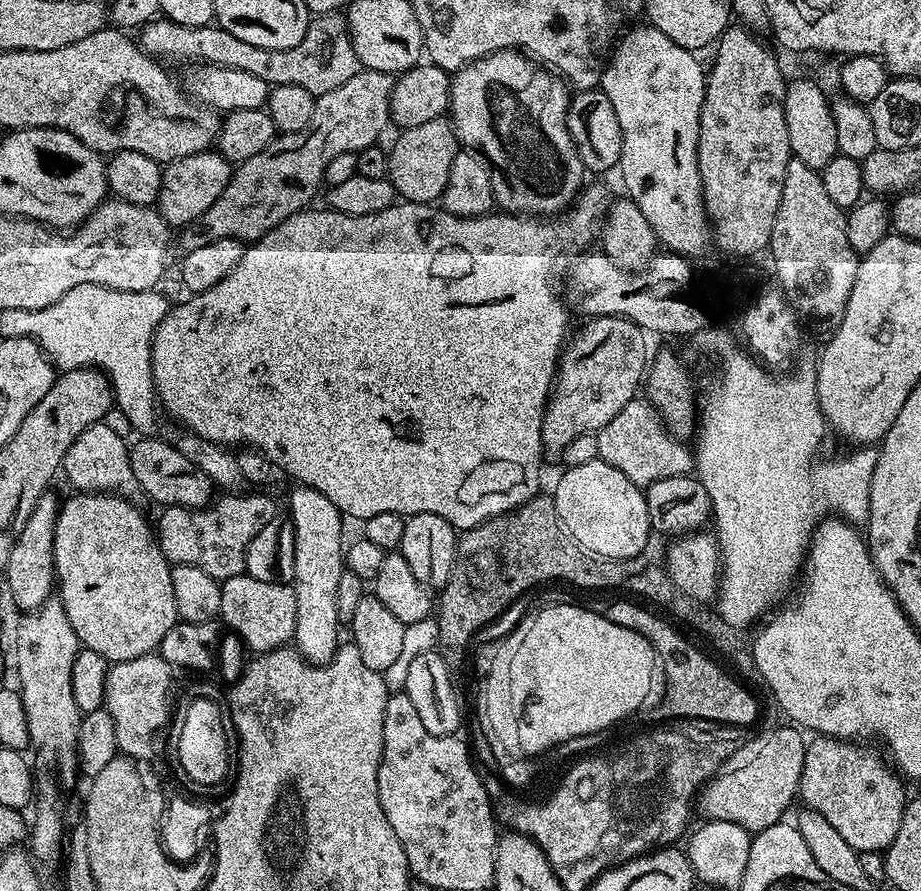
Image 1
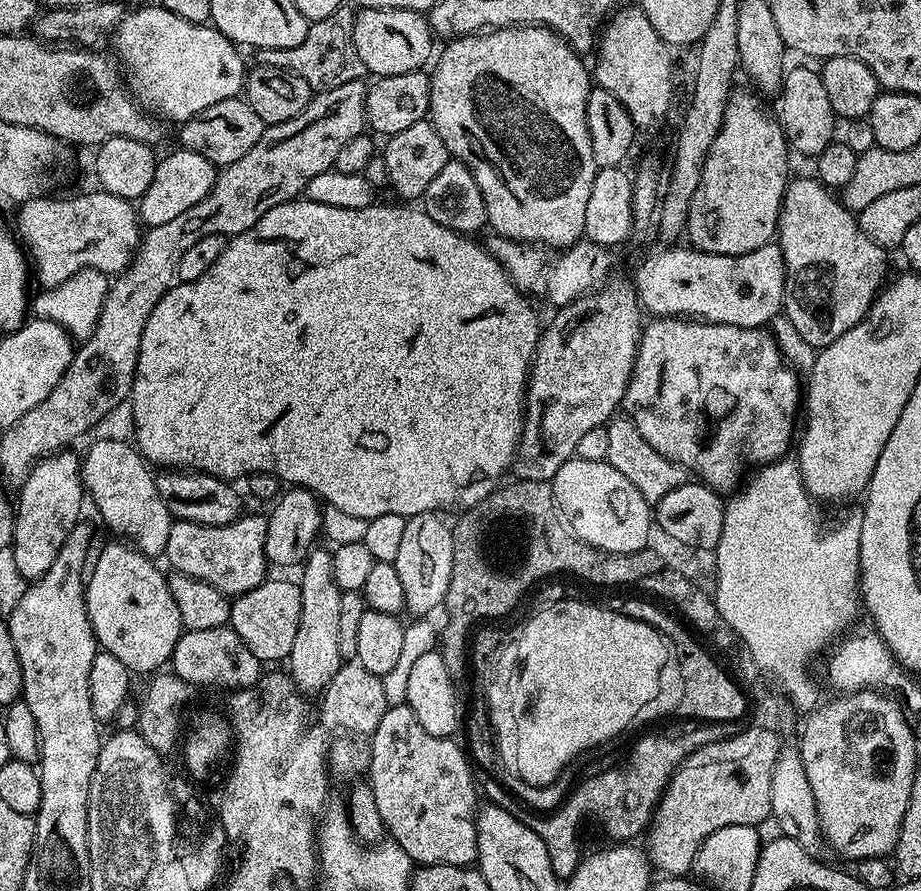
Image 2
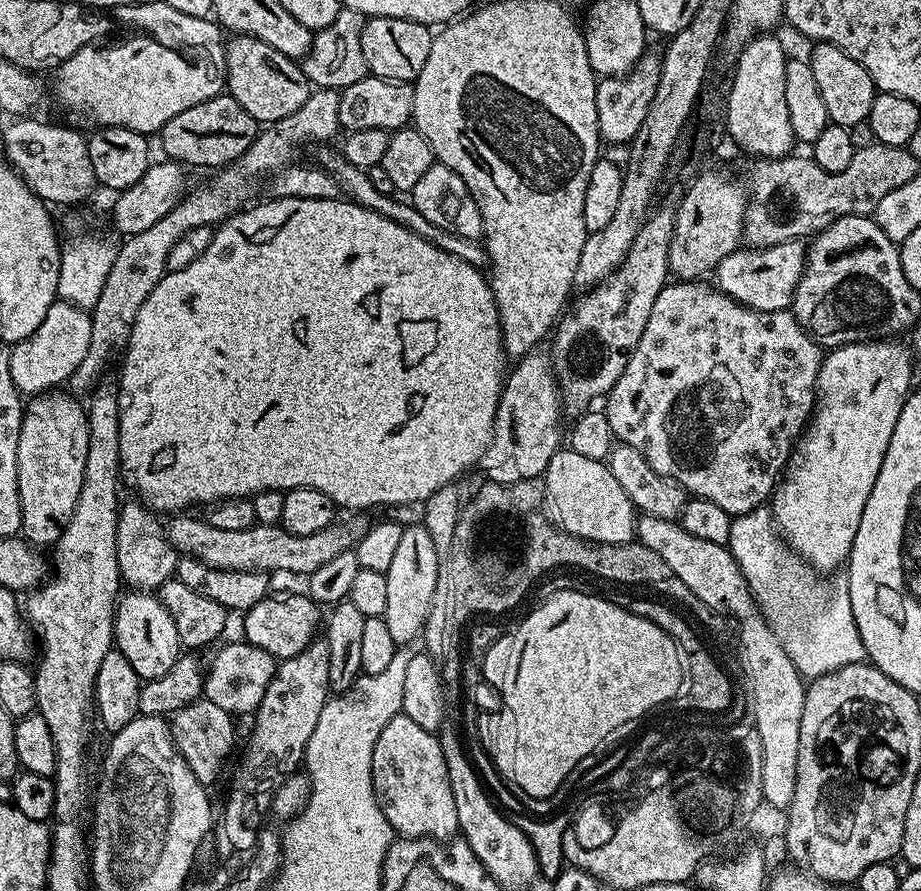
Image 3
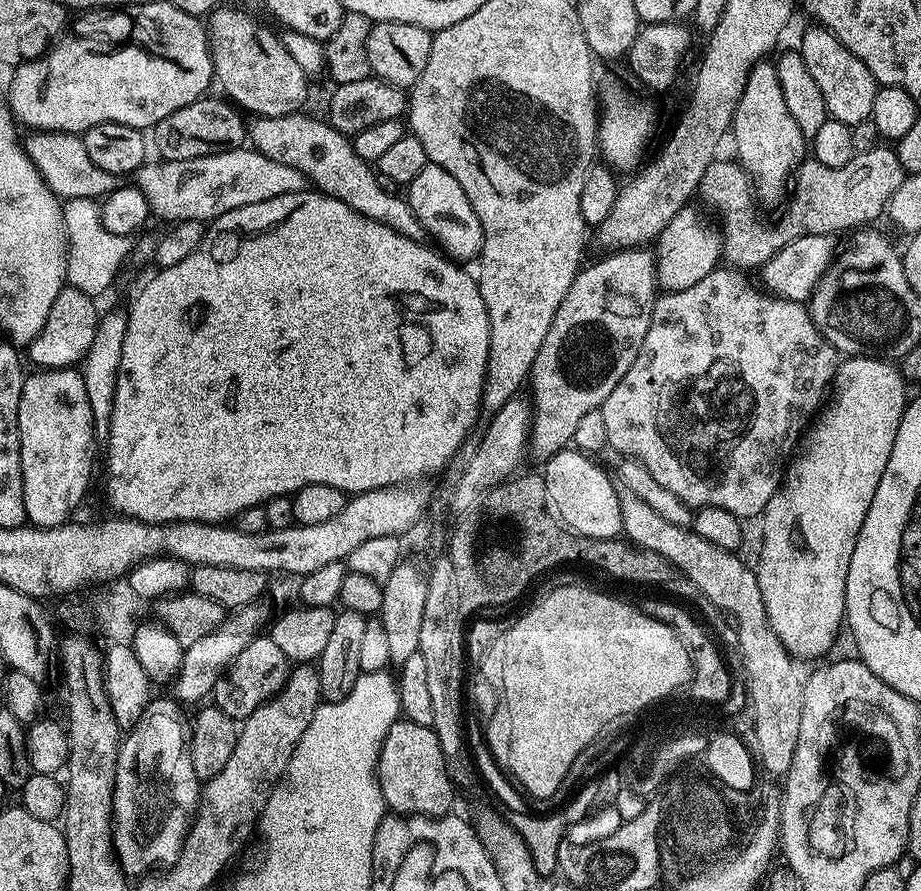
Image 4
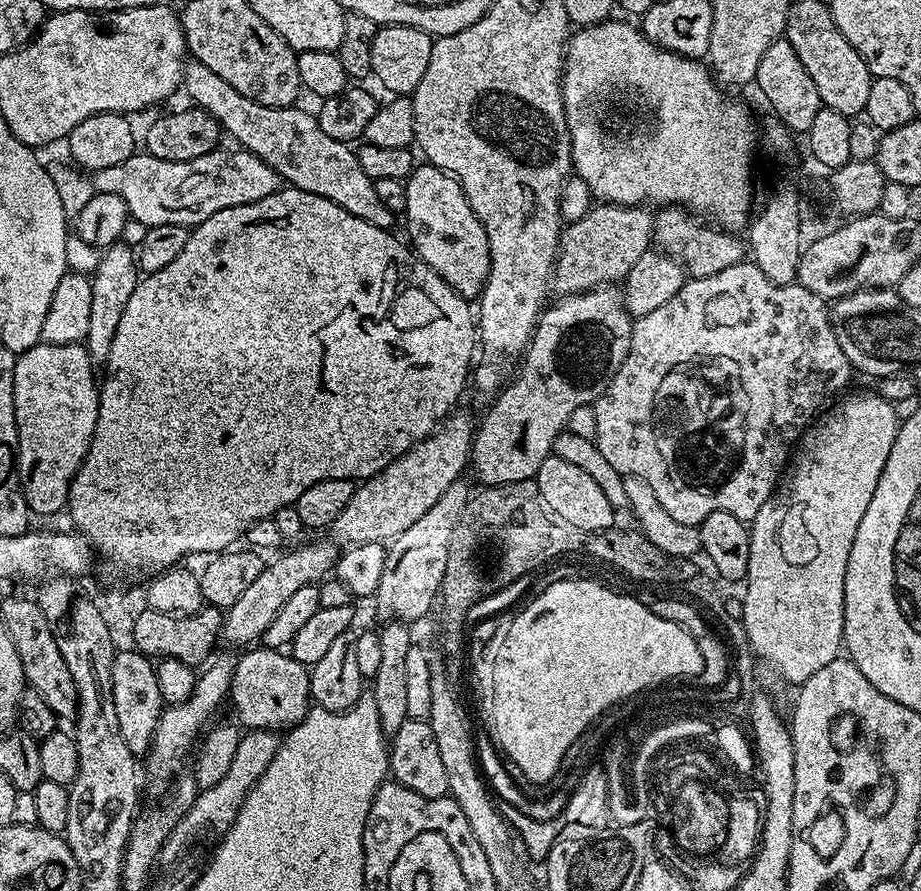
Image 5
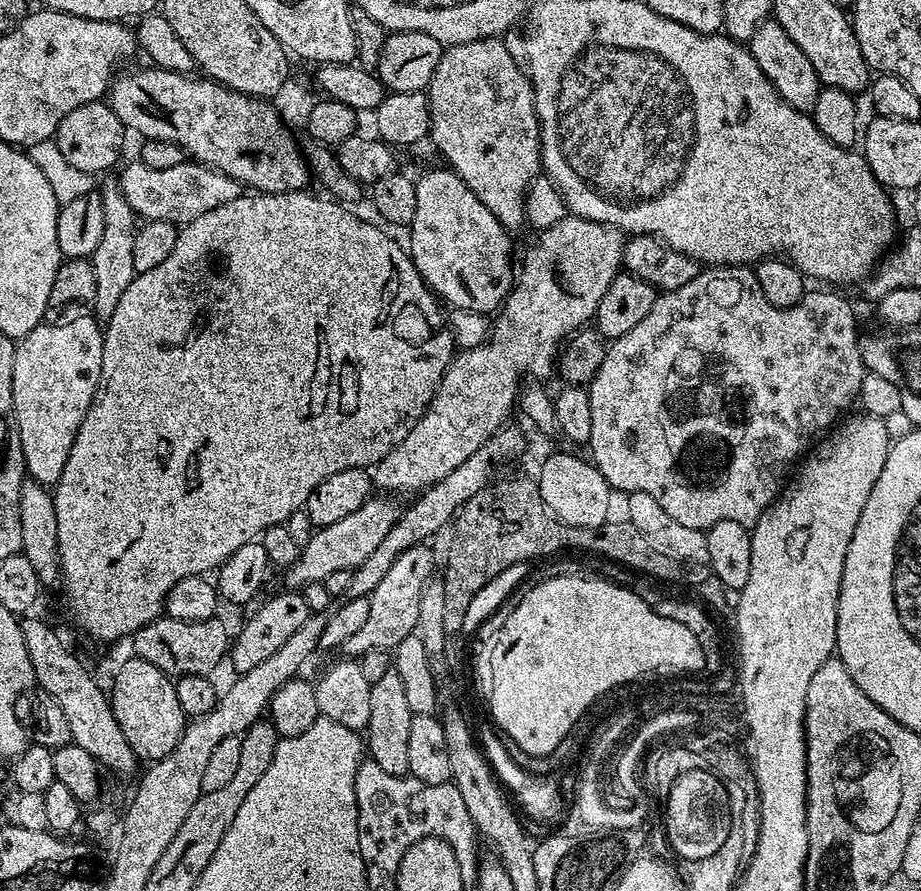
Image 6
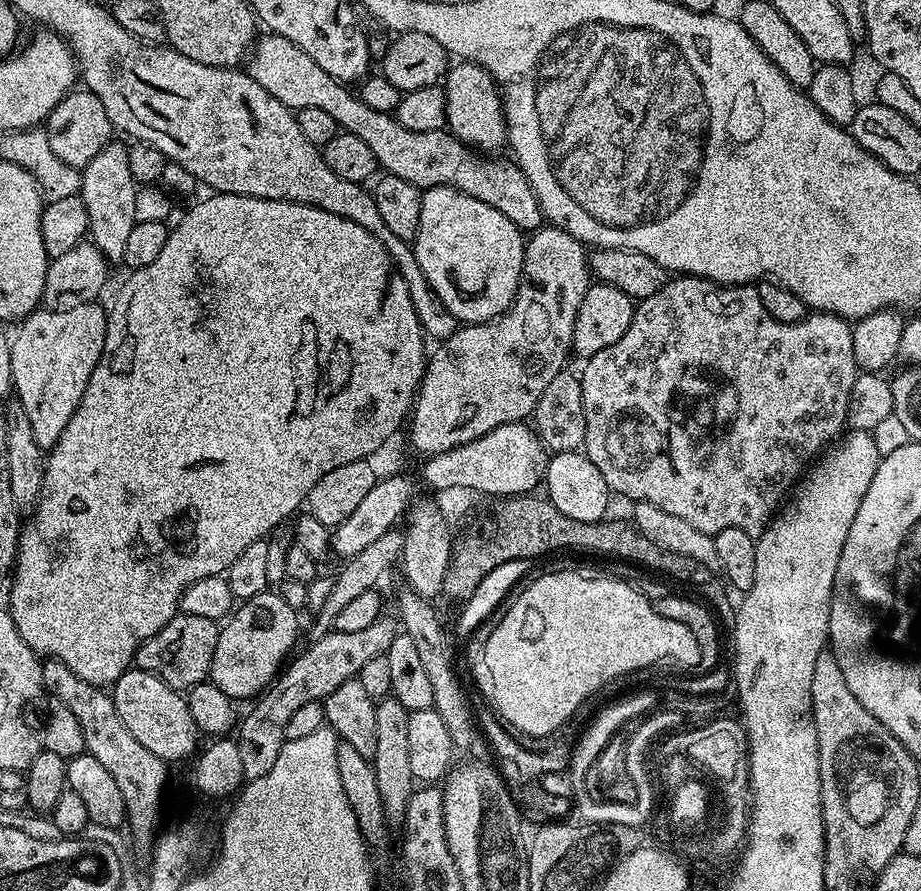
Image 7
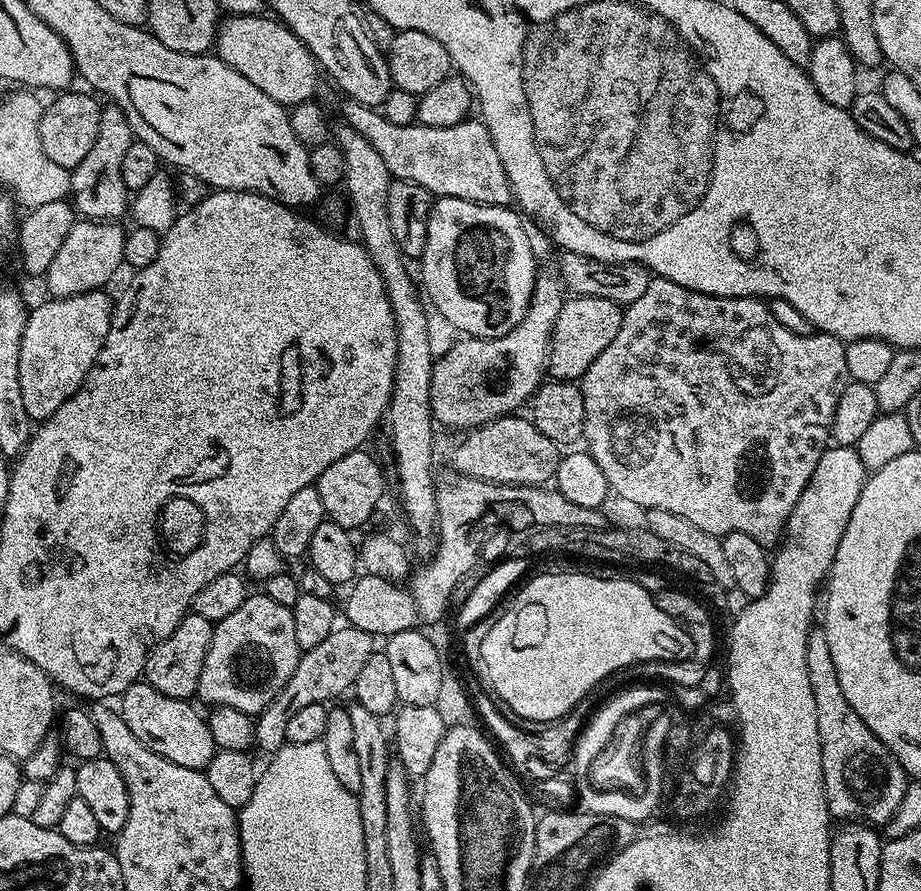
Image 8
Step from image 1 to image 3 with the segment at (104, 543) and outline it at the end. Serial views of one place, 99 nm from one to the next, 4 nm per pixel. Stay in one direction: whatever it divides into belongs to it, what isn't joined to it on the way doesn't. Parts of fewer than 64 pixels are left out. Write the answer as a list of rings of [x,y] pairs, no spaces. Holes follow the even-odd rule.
[[[128,590],[119,597],[112,618],[115,651],[126,654],[126,662],[134,666],[141,681],[161,678],[182,655],[182,645],[174,618],[162,606],[159,595],[148,590]]]

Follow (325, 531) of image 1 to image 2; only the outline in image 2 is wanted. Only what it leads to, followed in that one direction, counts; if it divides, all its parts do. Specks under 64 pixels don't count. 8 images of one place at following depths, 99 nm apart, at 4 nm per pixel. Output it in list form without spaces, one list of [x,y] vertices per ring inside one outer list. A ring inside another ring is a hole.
[[[320,546],[313,547],[308,557],[304,559],[302,565],[304,573],[298,577],[300,593],[302,594],[302,614],[298,618],[298,634],[294,637],[294,646],[290,646],[290,654],[286,661],[286,671],[292,677],[297,689],[301,693],[316,692],[323,693],[324,689],[338,674],[342,657],[338,650],[338,609],[340,606],[340,588],[334,582],[334,566],[332,565],[332,553],[325,550],[323,552]]]

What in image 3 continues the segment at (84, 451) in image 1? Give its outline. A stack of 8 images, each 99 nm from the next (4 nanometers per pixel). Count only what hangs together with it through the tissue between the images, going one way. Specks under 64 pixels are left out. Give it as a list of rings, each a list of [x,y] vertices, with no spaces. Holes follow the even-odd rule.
[[[143,502],[121,503],[116,526],[116,557],[120,579],[132,590],[159,590],[176,575],[178,553],[168,541],[161,517]]]

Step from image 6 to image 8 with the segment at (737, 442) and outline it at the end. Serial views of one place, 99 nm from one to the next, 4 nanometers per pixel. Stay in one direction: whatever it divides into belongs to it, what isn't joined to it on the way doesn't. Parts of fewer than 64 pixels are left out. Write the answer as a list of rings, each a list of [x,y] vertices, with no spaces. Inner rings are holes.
[[[656,276],[646,286],[638,302],[624,308],[622,326],[614,342],[590,362],[590,370],[579,381],[582,398],[586,402],[583,443],[586,450],[602,466],[606,482],[613,493],[616,492],[628,504],[637,504],[640,510],[670,510],[690,518],[694,526],[706,530],[706,534],[726,537],[732,532],[750,534],[754,542],[765,546],[779,545],[784,531],[784,524],[790,518],[802,490],[818,466],[825,448],[830,444],[832,419],[838,406],[838,398],[844,385],[849,383],[846,370],[845,341],[825,332],[813,331],[810,336],[790,334],[786,326],[780,325],[774,318],[771,307],[763,299],[755,296],[711,296],[678,286],[678,282]]]

